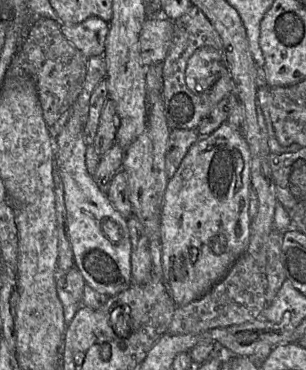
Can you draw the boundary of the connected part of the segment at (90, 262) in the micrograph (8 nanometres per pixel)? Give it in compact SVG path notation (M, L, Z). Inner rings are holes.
M82 91L68 112L66 122L57 133L56 168L63 183L66 208L68 239L74 256L74 264L79 269L86 284L94 290L114 296L131 286L131 242L127 219L111 204L107 193L103 193L86 169L85 154L87 145L84 142L84 127L89 112L89 100L92 93Z

